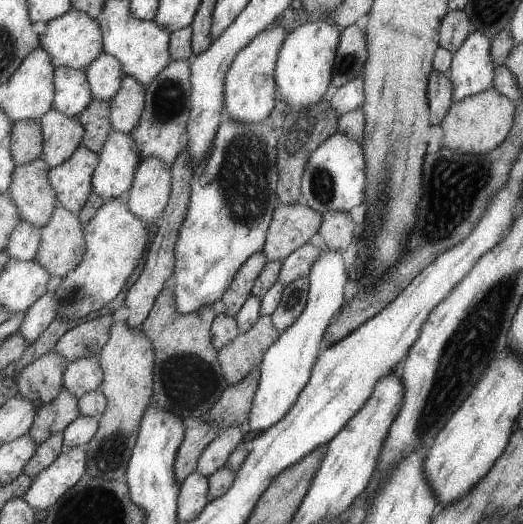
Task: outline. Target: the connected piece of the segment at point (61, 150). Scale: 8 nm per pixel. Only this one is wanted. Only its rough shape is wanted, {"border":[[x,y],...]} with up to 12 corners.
{"border":[[55,107],[41,121],[54,168],[83,145],[85,126]]}

